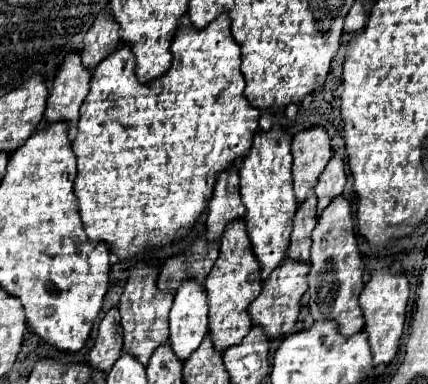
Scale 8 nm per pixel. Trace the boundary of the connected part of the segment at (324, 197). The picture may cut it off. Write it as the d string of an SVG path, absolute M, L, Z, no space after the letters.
M334 154L314 188L318 198L318 216L320 216L320 210L324 210L336 196L344 194L344 184L346 184L344 162L338 154Z

